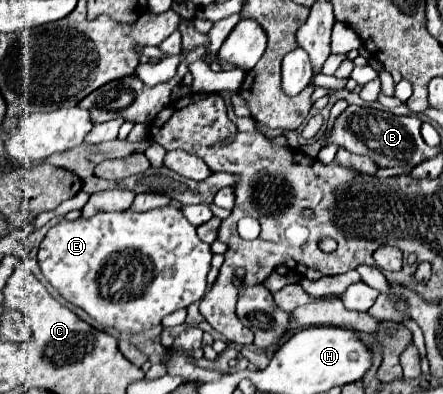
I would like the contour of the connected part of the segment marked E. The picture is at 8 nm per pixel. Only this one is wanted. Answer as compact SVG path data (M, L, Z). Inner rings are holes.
M173 205L145 213L97 213L91 219L61 221L49 229L39 247L39 267L65 301L81 307L99 325L133 335L161 325L165 315L199 301L207 287L211 257L209 245L199 241L195 227Z

